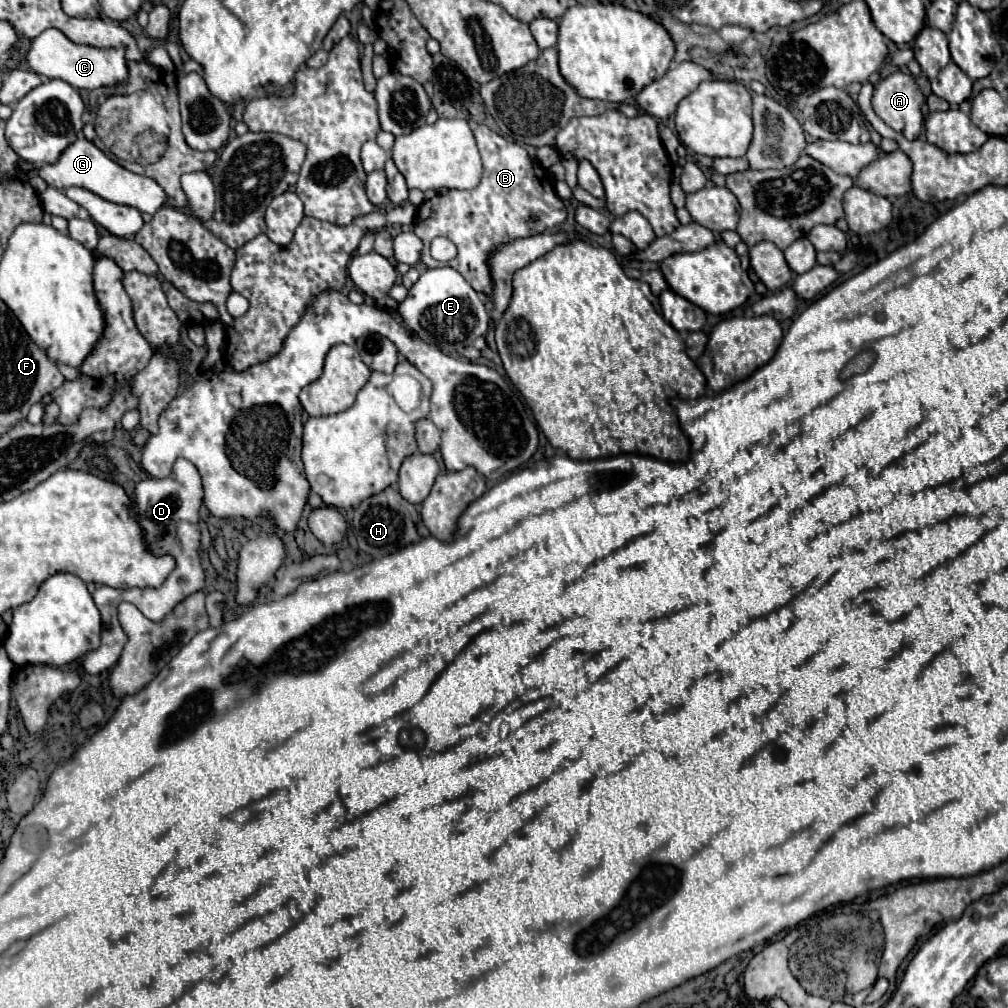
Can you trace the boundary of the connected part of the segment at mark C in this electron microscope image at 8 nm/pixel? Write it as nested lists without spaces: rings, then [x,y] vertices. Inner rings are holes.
[[[49,28],[33,40],[31,50],[27,52],[27,62],[37,74],[45,74],[47,78],[61,78],[79,90],[117,86],[125,84],[129,78],[125,48],[95,48],[87,44],[75,44],[57,28]]]

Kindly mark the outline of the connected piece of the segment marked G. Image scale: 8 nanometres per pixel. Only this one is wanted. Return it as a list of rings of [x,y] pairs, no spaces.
[[[79,138],[75,140],[59,158],[57,164],[45,164],[39,170],[39,176],[53,188],[71,188],[71,186],[81,186],[87,190],[93,190],[97,196],[109,200],[109,202],[117,202],[117,204],[125,204],[125,206],[133,206],[139,212],[147,212],[147,214],[155,214],[167,200],[165,190],[153,180],[153,178],[145,178],[139,174],[133,174],[129,170],[125,170],[123,166],[119,166],[117,162],[113,162],[111,158],[107,158],[93,142],[89,142],[87,138]]]

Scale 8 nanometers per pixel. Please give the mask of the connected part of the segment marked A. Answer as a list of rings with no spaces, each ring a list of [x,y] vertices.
[[[897,70],[891,76],[887,76],[885,80],[881,80],[875,86],[875,92],[873,92],[873,110],[875,110],[875,114],[887,126],[891,126],[893,130],[901,132],[907,140],[919,138],[919,134],[923,130],[923,122],[925,122],[923,112],[921,112],[923,102],[925,102],[925,96],[923,96],[917,80],[911,74],[903,74],[901,70]]]

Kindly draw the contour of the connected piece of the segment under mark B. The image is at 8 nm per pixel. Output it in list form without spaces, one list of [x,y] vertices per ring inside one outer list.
[[[475,126],[475,140],[483,156],[483,178],[479,186],[471,190],[449,190],[447,194],[437,194],[417,208],[413,222],[413,232],[423,240],[421,262],[427,268],[439,268],[441,264],[431,258],[429,244],[433,238],[443,236],[457,246],[457,256],[447,262],[455,268],[479,294],[485,292],[493,296],[493,286],[489,286],[489,270],[485,270],[485,254],[499,246],[501,242],[513,242],[513,238],[529,238],[535,232],[553,230],[565,222],[565,206],[555,194],[551,180],[539,176],[537,172],[547,172],[529,152],[507,142],[497,132],[487,126]]]

